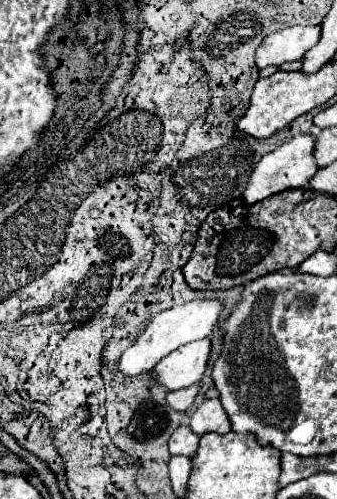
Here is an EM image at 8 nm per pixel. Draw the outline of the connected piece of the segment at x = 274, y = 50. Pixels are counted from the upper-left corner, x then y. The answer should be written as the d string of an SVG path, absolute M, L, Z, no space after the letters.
M290 26L262 40L254 62L258 68L280 66L284 62L302 60L302 56L318 42L320 26Z

